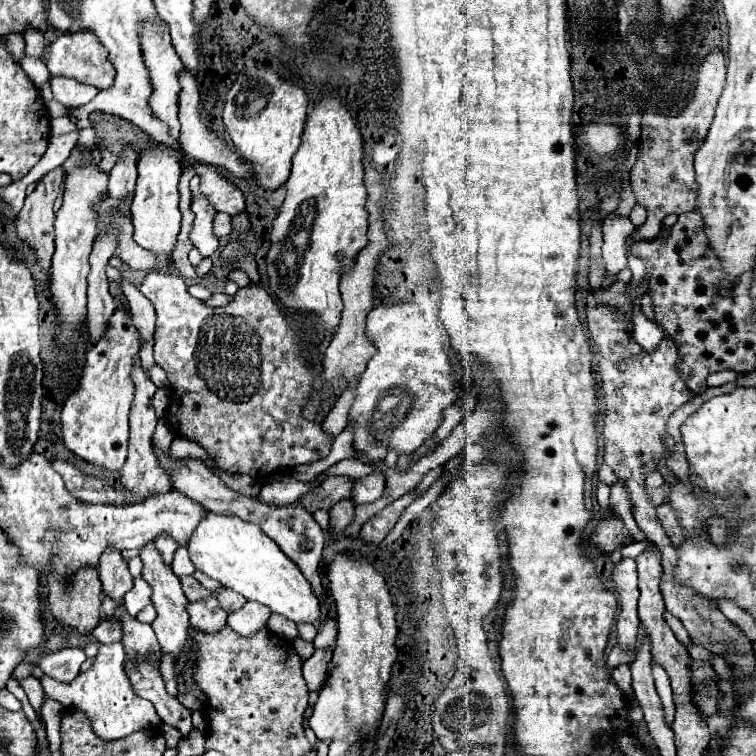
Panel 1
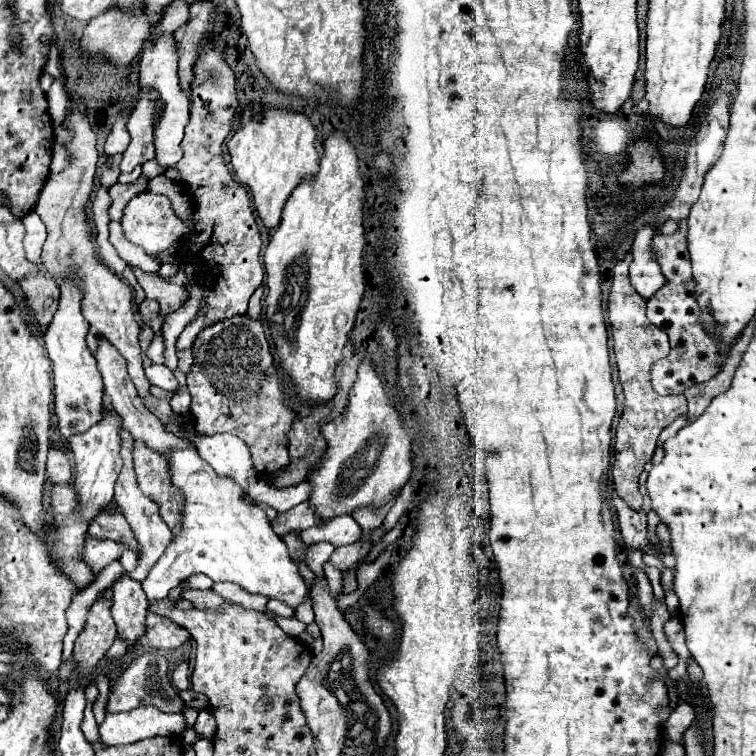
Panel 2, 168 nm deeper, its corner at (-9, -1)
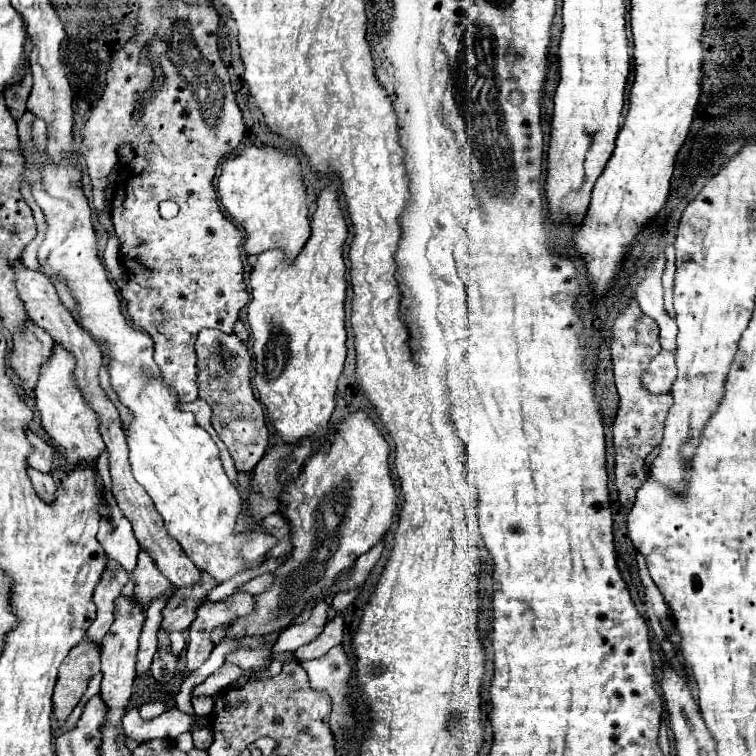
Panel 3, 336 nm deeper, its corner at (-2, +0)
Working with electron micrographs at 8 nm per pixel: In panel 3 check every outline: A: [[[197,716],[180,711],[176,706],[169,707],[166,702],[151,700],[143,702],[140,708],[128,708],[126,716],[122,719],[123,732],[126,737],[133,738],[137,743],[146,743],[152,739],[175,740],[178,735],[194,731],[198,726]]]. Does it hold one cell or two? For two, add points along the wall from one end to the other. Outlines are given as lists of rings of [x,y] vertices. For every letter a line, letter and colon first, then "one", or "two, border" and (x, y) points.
A: two, border (138, 708), (138, 714), (143, 719), (152, 718), (169, 709)

